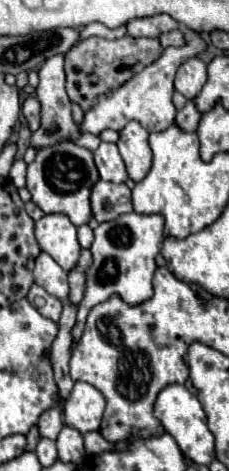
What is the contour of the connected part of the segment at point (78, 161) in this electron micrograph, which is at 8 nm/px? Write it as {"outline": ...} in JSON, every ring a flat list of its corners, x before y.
{"outline":[[59,143,39,149,35,161,27,169,27,189,31,191,33,203,45,213,67,215,77,227,89,223,91,219,89,193,95,181,99,181,99,173,93,163,93,153,75,143]]}

